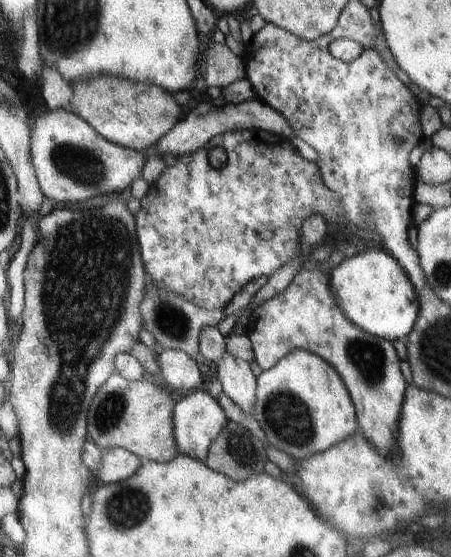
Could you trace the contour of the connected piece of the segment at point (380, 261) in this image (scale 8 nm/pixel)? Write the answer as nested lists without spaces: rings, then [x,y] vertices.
[[[372,249],[352,256],[335,268],[330,279],[332,291],[337,294],[338,305],[344,309],[346,319],[358,324],[362,331],[391,342],[406,339],[418,317],[418,295],[409,275],[392,255]]]

